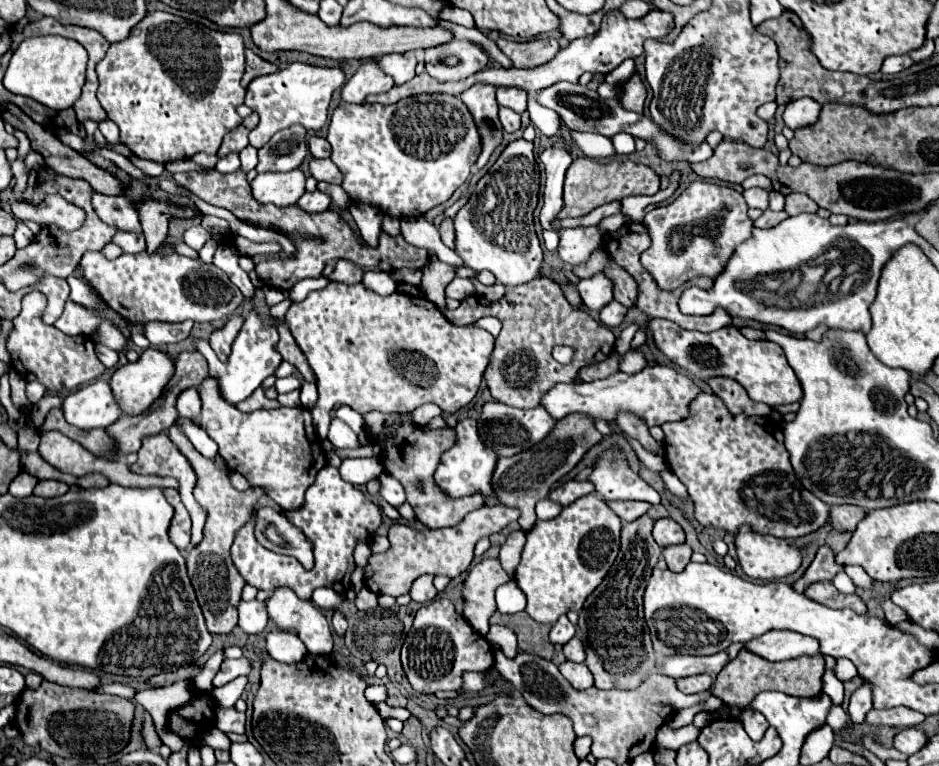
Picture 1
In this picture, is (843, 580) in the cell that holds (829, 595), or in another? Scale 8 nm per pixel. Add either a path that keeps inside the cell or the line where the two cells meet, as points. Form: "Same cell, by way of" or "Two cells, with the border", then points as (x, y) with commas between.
Two cells, with the border (832, 581), (834, 583), (834, 586), (836, 586), (836, 588), (841, 593), (855, 593)

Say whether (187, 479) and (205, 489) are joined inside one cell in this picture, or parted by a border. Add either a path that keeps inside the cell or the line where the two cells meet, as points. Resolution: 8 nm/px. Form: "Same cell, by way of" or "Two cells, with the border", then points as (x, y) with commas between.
Two cells, with the border (173, 443), (188, 458), (189, 463), (194, 468), (194, 472), (196, 472), (197, 484), (194, 488), (194, 496), (196, 502), (208, 514), (204, 529)

